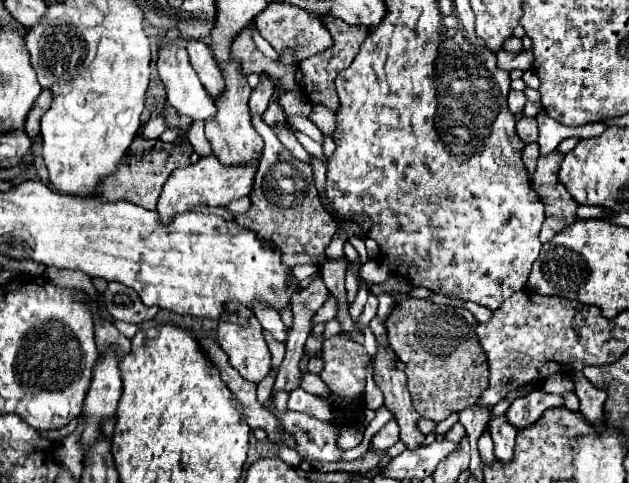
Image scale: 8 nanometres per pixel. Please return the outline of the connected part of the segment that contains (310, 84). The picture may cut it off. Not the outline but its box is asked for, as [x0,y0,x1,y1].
[299,16,367,112]

